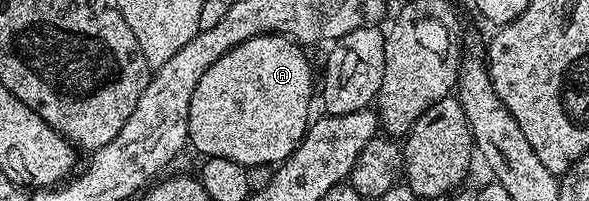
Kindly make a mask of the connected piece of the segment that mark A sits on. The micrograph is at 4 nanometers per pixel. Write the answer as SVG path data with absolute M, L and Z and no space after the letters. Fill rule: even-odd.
M264 34L217 58L217 62L201 74L201 82L197 82L197 90L193 90L187 131L190 147L195 147L200 157L229 158L244 166L275 166L293 154L307 133L307 115L311 112L311 64L302 51L296 41L286 36Z

